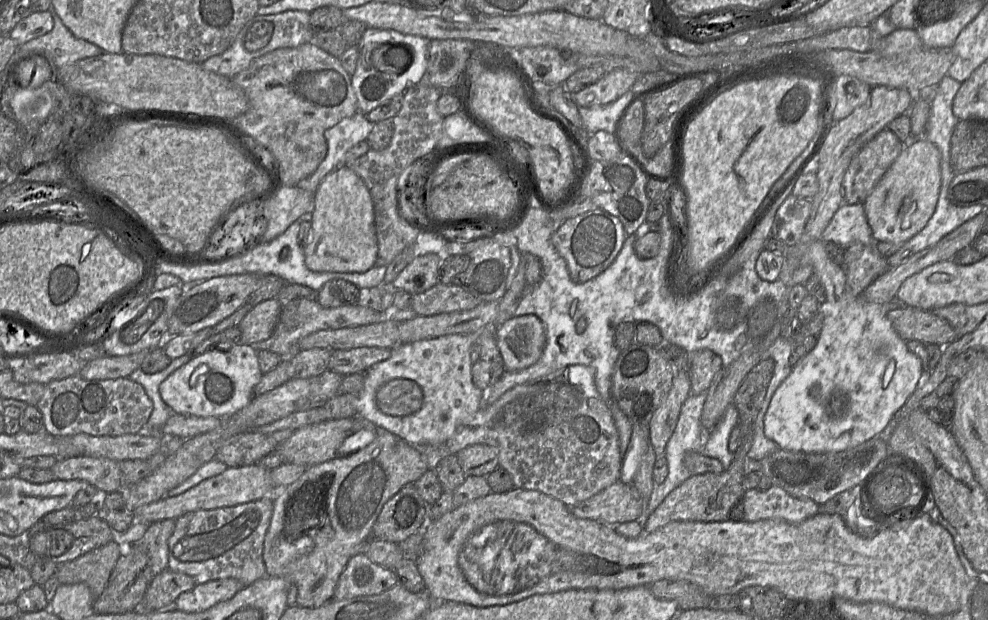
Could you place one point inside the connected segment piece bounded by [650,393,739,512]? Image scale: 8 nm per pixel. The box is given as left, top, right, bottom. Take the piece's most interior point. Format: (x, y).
(689, 435)

